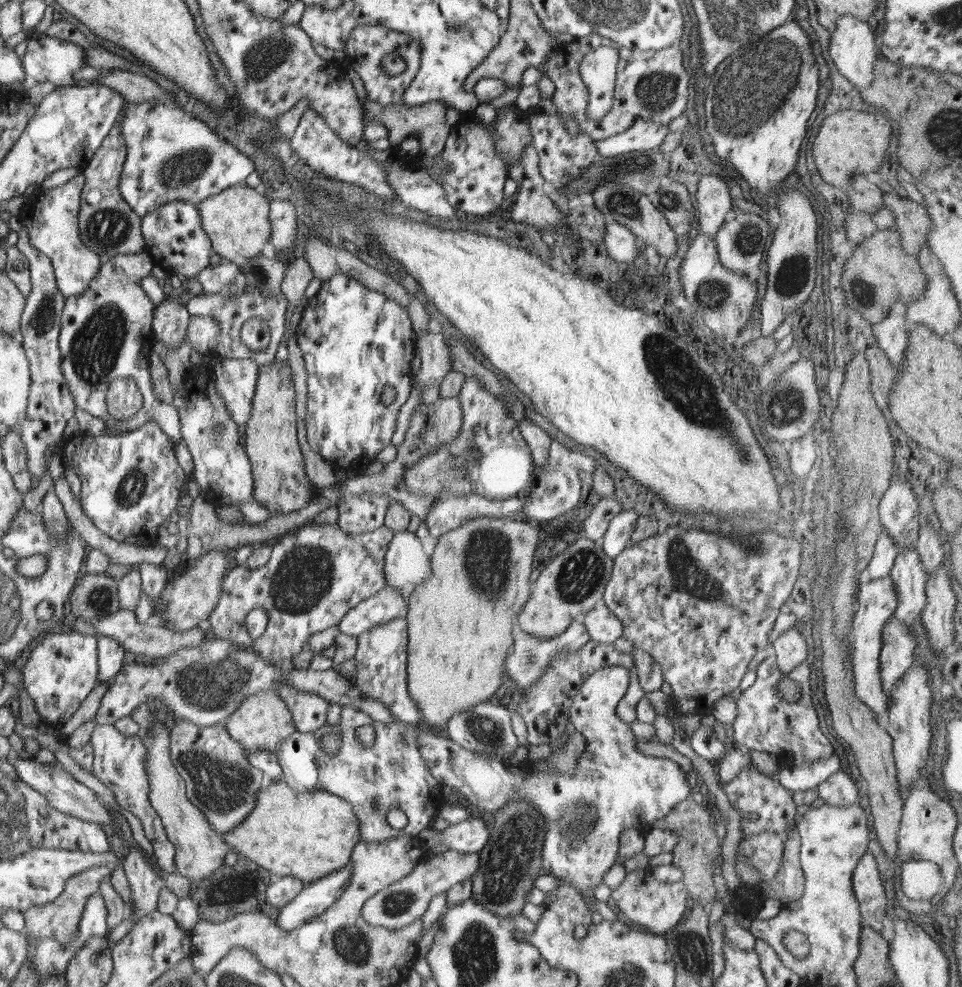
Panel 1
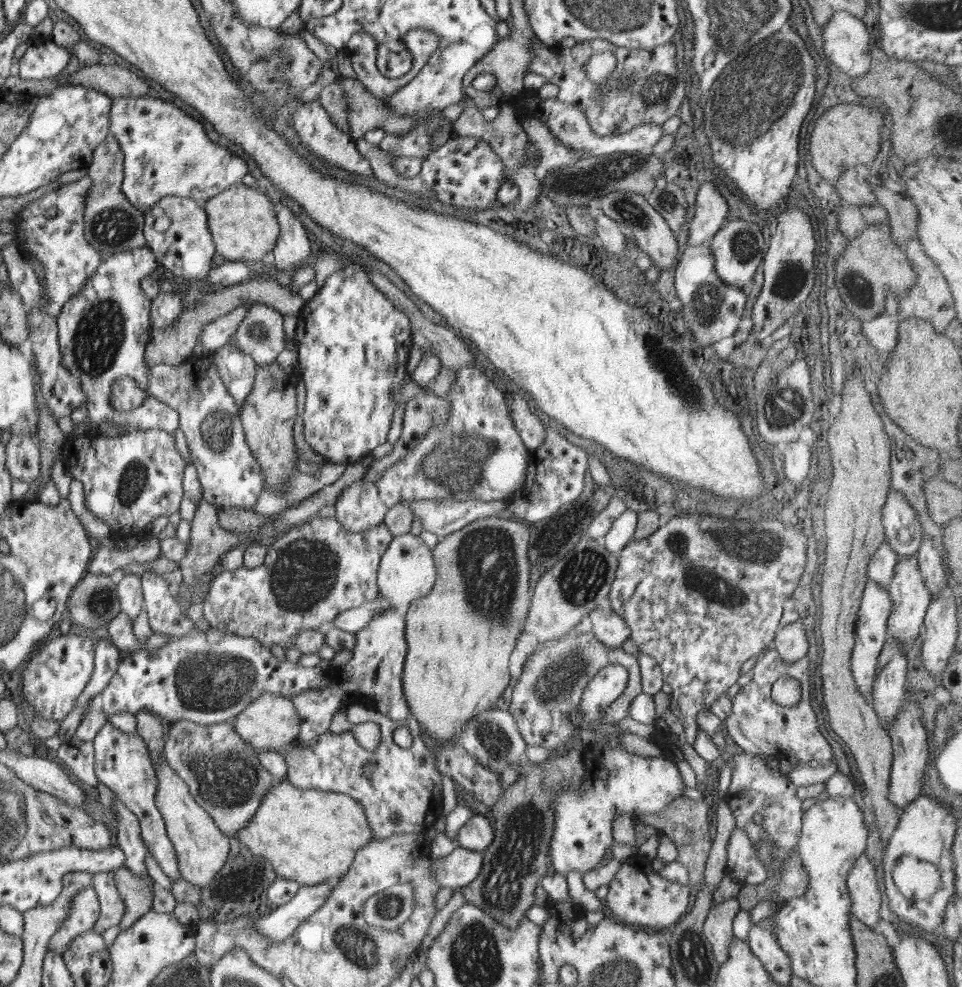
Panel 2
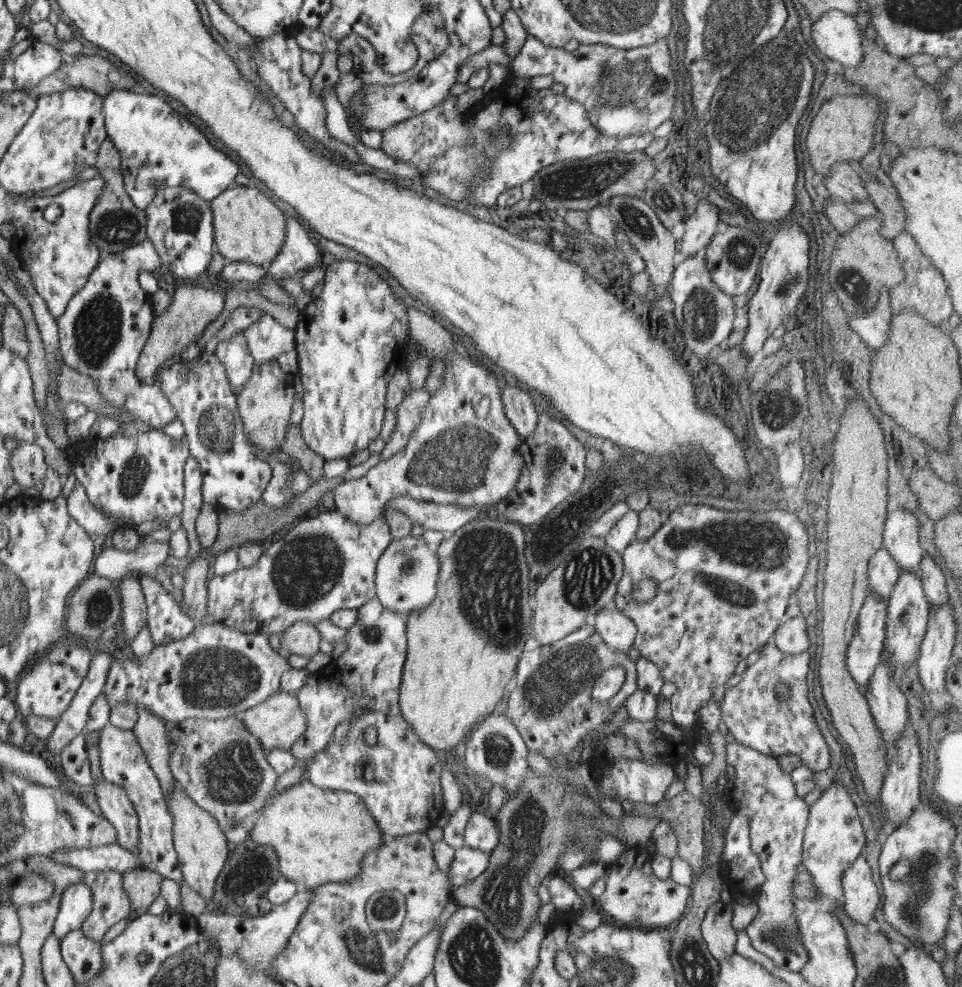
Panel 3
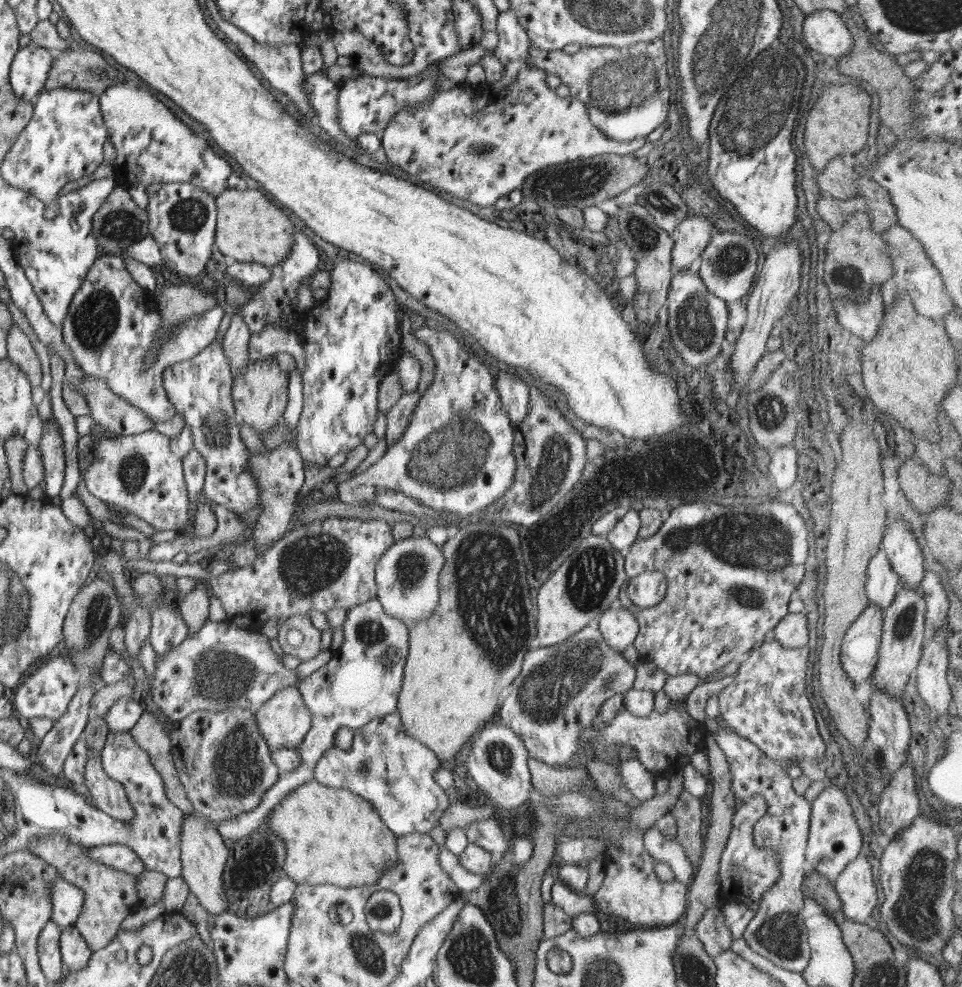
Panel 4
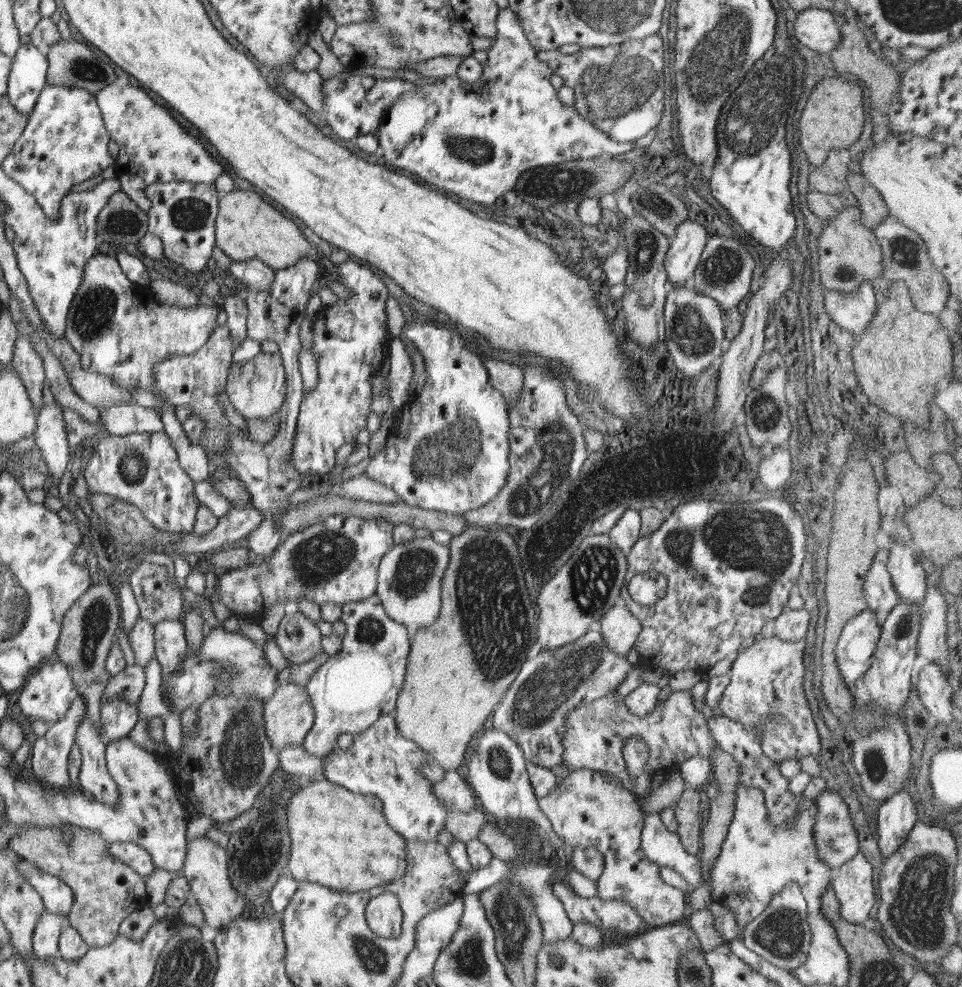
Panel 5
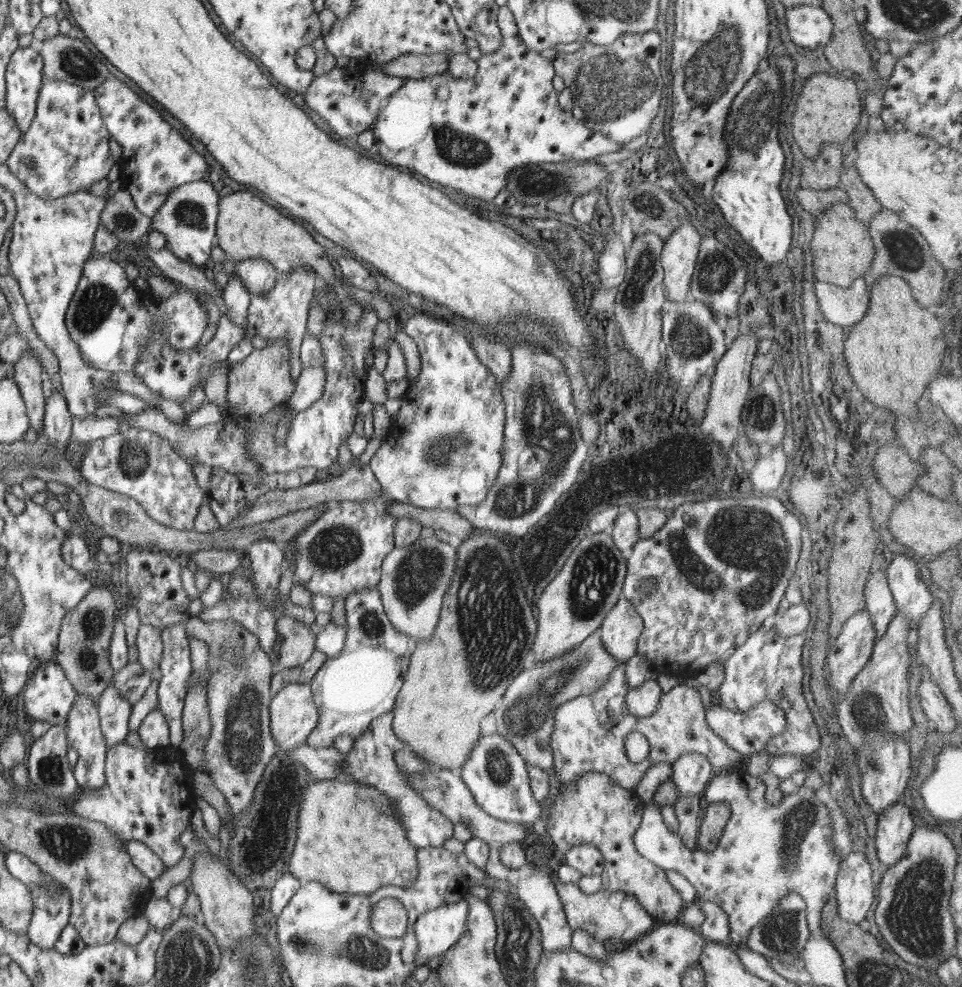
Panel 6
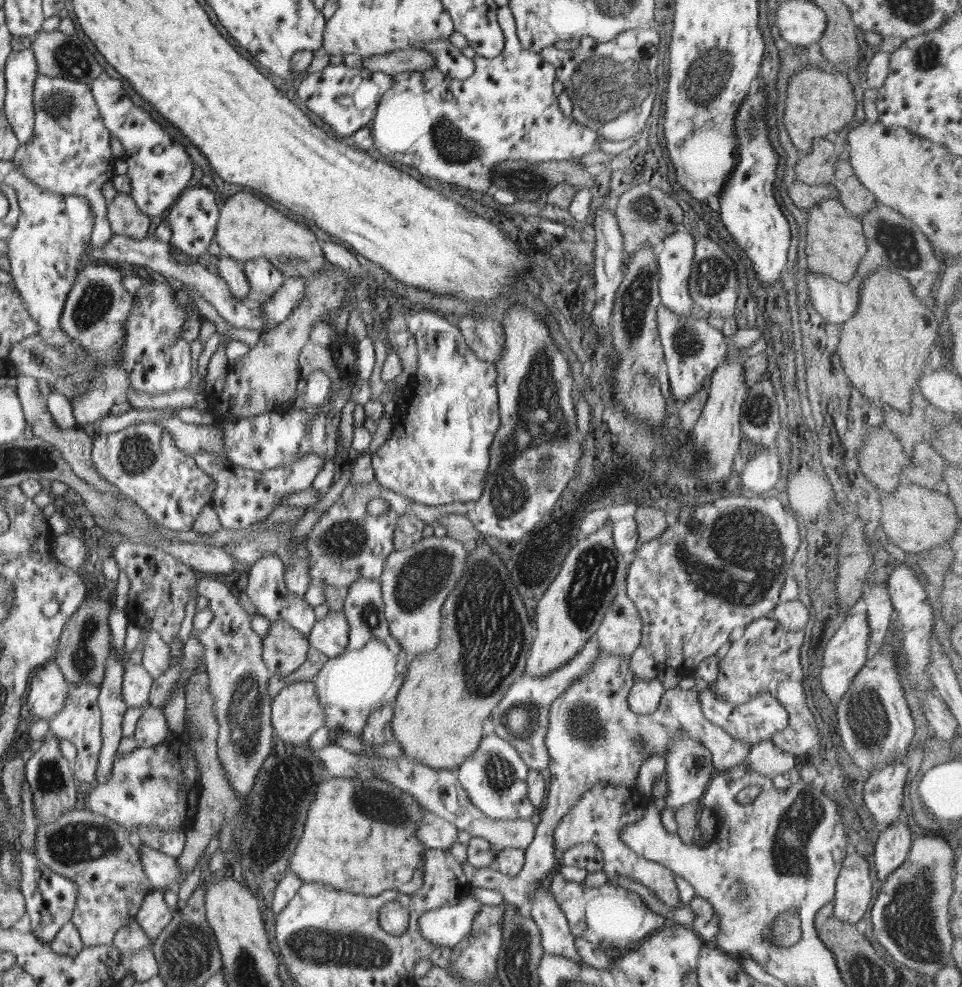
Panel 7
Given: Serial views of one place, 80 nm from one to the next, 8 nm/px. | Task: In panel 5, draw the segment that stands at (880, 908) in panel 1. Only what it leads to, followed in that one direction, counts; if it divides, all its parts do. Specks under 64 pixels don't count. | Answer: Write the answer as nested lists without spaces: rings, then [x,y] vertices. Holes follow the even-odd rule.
[[[856,853],[834,872],[830,882],[840,903],[842,918],[849,923],[862,923],[876,904],[874,870],[862,853]]]

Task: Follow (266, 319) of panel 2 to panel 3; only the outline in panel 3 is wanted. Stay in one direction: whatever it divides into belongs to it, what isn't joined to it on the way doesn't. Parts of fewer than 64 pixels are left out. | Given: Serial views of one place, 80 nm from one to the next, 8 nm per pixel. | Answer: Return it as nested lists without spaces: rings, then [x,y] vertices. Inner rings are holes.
[[[262,314],[262,318],[244,330],[244,337],[256,363],[275,360],[279,354],[296,350],[295,338],[299,330],[288,330],[276,322],[270,314]]]

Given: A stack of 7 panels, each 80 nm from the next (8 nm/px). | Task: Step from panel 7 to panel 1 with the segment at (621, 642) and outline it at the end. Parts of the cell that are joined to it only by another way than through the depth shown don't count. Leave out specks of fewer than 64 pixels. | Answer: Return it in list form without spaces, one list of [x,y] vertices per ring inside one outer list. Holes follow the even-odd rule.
[[[603,603],[589,610],[583,625],[594,642],[611,643],[623,636],[624,627],[618,617]]]

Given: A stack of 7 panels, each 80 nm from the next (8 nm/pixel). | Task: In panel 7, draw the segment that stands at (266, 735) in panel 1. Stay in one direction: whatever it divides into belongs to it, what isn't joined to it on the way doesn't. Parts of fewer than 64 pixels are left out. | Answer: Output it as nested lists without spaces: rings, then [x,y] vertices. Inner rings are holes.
[[[292,681],[291,685],[282,688],[272,700],[272,726],[275,727],[276,736],[282,739],[288,748],[308,744],[312,734],[326,724],[325,716],[313,681]]]

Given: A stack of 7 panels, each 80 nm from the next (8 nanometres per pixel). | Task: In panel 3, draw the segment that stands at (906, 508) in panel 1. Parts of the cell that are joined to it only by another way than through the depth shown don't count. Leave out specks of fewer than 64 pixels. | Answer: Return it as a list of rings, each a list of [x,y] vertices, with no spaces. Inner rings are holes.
[[[895,507],[887,511],[883,528],[883,546],[902,571],[918,572],[925,549],[920,545],[918,521],[907,509]]]

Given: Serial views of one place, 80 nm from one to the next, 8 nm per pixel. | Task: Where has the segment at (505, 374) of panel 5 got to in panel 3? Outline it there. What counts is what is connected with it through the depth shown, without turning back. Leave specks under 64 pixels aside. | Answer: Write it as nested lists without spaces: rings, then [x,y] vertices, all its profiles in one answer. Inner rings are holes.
[[[506,387],[501,391],[505,415],[523,440],[536,430],[539,414],[528,391],[520,387]]]

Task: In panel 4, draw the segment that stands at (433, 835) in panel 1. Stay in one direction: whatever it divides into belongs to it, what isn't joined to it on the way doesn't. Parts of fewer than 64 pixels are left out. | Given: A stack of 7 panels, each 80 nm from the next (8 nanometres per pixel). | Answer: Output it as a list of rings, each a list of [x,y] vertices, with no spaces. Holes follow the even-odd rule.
[[[494,818],[468,825],[465,833],[468,843],[477,844],[490,852],[493,861],[506,858],[510,844]]]

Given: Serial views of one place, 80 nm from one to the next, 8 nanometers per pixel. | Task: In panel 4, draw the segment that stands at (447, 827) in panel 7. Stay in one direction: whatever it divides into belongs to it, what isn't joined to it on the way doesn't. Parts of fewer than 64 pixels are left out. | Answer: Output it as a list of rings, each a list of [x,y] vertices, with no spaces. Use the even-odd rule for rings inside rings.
[[[397,713],[386,714],[358,728],[349,749],[333,746],[324,751],[313,778],[324,786],[346,789],[368,800],[396,837],[408,833],[428,835],[440,825],[438,819],[450,805],[449,796],[434,781],[434,772],[442,762],[436,753],[408,736],[400,720]]]

